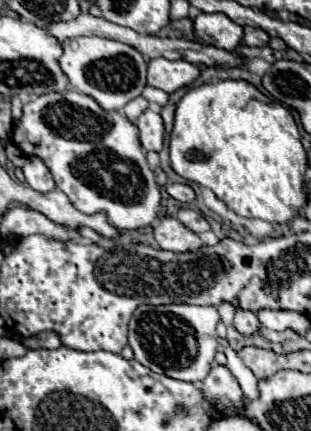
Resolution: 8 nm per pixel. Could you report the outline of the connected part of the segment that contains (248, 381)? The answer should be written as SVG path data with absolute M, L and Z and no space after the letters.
M226 348L226 358L228 358L228 370L236 376L242 392L248 396L248 398L254 398L258 396L258 390L256 390L256 382L258 378L252 374L252 370L242 362L242 358L232 350L232 348Z

